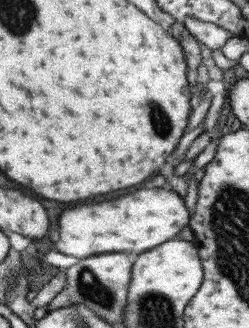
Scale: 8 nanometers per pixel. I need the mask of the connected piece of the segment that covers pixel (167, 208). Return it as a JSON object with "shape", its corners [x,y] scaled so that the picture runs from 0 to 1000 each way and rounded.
{"shape":[[[667,570],[651,576],[562,576],[538,595],[498,595],[474,607],[442,607],[442,613],[402,613],[402,619],[337,619],[337,625],[305,625],[289,637],[265,637],[241,649],[233,662],[233,729],[209,738],[217,759],[257,777],[289,777],[313,793],[345,790],[345,784],[382,780],[414,771],[450,768],[522,768],[578,771],[606,753],[627,753],[699,723],[711,723],[731,695],[759,686],[763,655],[743,634],[735,607],[707,585]]]}

